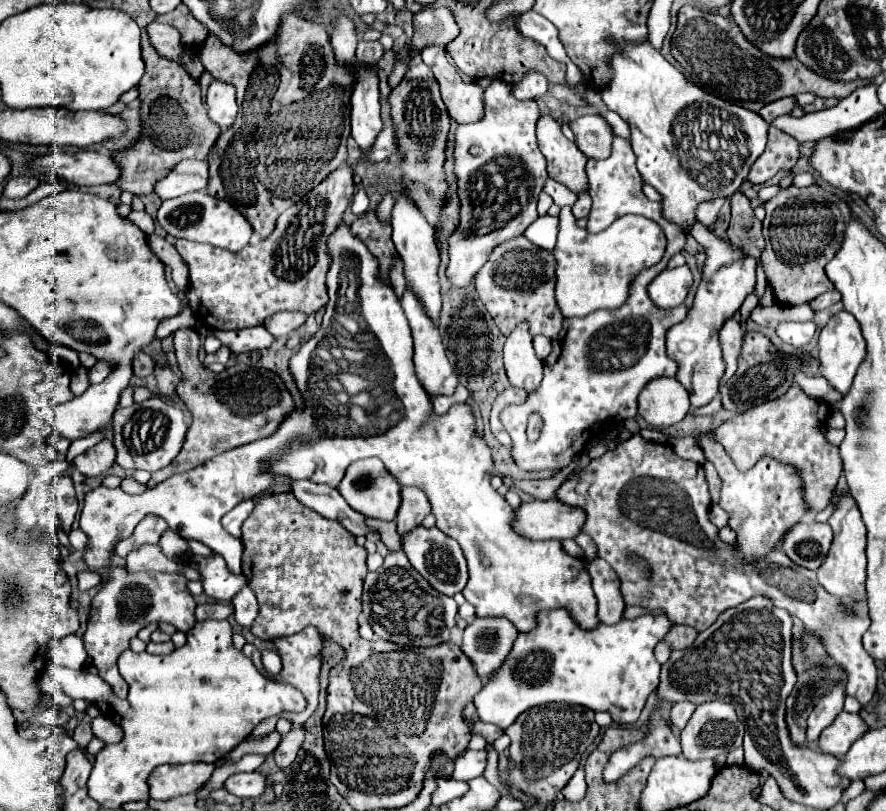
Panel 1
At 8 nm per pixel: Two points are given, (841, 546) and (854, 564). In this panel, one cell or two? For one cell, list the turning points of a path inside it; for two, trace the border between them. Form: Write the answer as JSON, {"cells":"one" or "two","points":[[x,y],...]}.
{"cells":"one","points":[[850,555]]}

